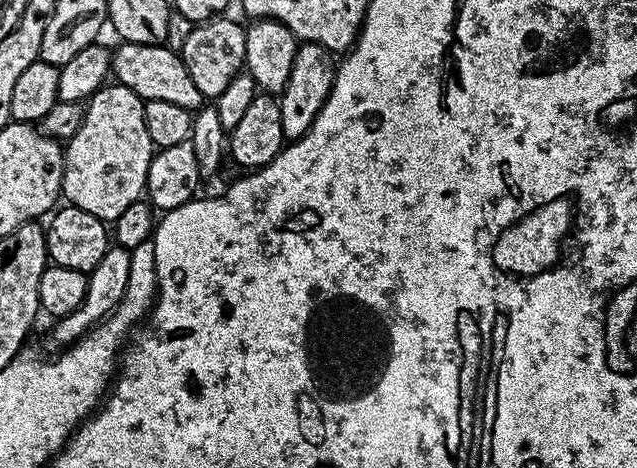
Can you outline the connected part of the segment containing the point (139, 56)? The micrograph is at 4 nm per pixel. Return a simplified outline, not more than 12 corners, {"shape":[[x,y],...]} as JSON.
{"shape":[[118,44],[116,84],[196,111],[203,98],[180,52]]}

